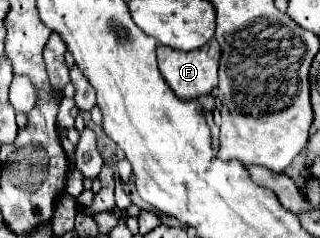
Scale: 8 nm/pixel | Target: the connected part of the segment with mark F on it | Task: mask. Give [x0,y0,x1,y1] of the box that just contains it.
[157,38,221,100]

